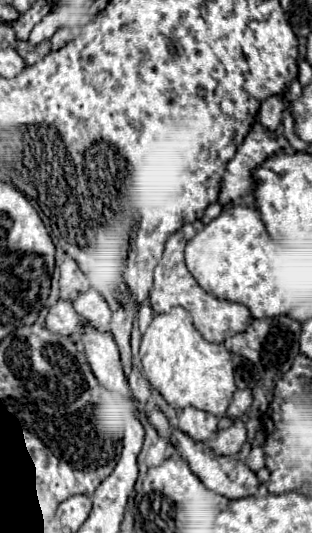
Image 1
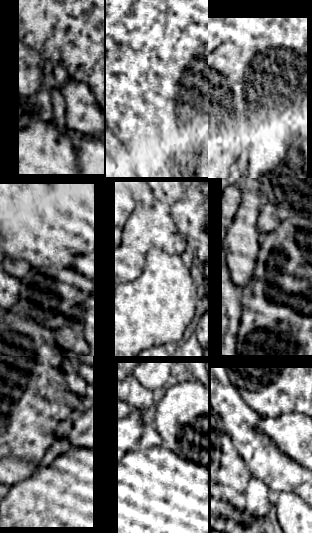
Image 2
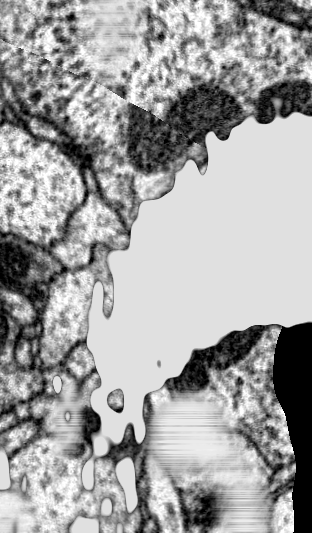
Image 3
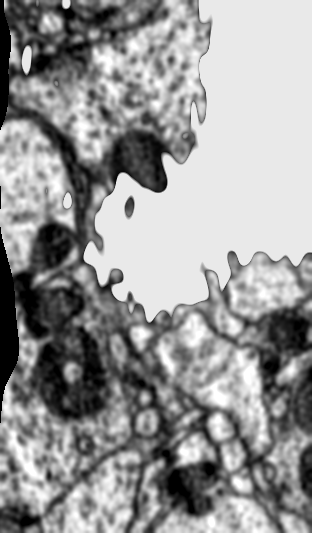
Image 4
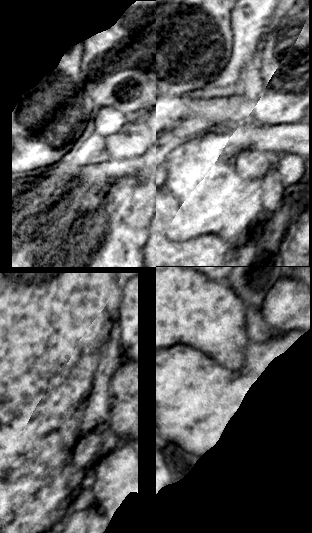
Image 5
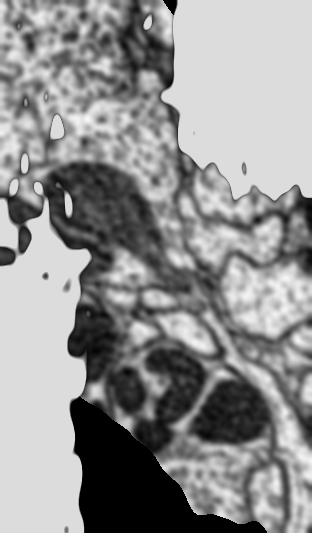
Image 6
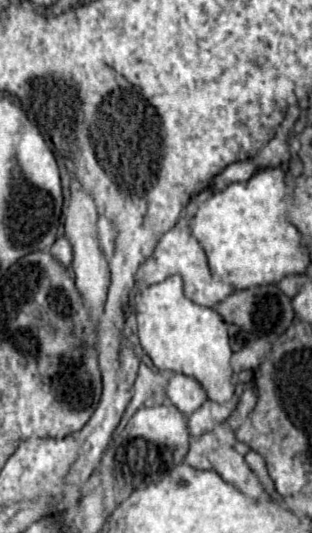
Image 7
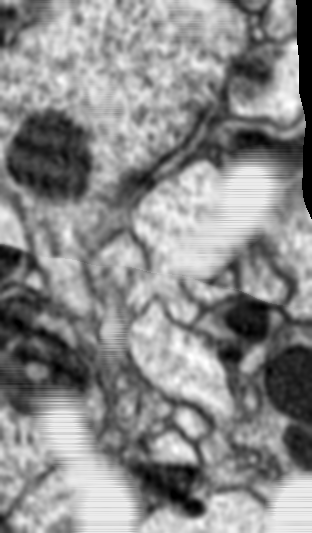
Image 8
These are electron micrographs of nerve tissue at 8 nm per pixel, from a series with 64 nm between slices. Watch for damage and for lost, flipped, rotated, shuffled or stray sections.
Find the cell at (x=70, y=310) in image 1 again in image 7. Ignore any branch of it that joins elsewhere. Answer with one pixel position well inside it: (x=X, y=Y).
(x=61, y=251)

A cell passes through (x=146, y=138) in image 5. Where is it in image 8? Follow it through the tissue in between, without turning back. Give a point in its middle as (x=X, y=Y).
(x=41, y=240)

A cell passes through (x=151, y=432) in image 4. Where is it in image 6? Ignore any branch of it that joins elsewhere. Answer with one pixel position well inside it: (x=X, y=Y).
(x=248, y=348)

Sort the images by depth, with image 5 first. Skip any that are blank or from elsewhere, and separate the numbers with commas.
5, 1, 6, 2, 7, 3, 8, 4

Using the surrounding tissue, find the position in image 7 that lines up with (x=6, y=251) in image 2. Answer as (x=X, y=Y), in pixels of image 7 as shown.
(x=304, y=270)

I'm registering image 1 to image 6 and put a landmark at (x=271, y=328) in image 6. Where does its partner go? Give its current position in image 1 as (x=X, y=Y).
(x=174, y=394)

